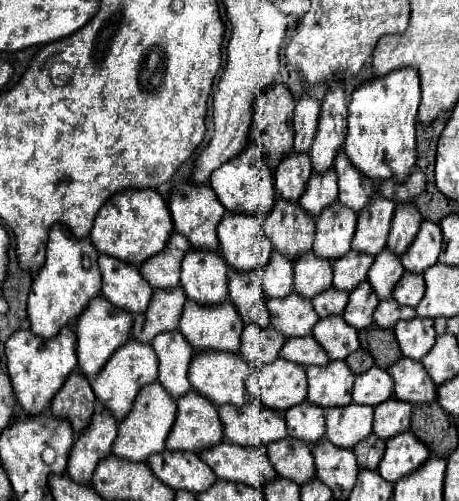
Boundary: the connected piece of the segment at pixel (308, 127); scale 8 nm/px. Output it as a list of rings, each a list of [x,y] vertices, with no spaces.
[[[302,95],[296,101],[296,111],[294,111],[294,151],[298,153],[308,153],[312,141],[314,141],[314,133],[318,127],[318,113],[320,113],[320,103],[310,97],[310,95]]]

